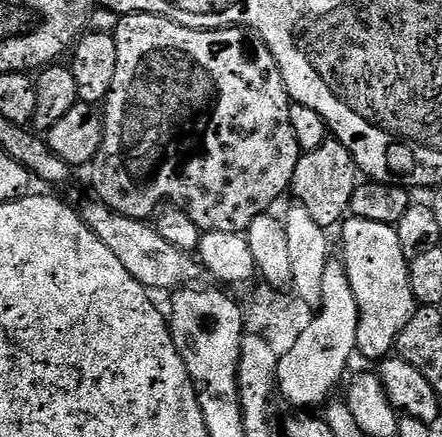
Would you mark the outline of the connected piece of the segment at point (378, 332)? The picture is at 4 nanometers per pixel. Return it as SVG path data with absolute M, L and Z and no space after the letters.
M351 216L342 223L342 228L341 261L359 309L355 348L358 357L383 360L395 350L396 340L417 309L413 288L409 288L409 260L392 223Z

